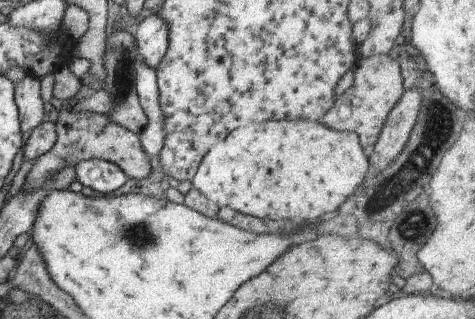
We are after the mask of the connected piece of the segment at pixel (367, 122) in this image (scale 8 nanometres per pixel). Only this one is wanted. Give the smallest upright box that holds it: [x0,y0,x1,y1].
[321,55,405,151]

